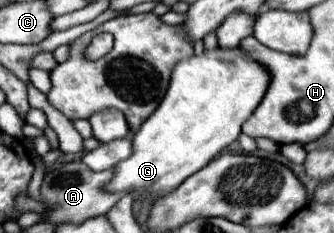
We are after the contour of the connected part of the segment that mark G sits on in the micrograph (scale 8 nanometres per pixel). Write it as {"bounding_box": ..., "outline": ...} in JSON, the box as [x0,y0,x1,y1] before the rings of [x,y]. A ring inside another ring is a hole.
{"bounding_box":[106,46,270,198],"outline":[[[216,46],[212,50],[204,50],[200,56],[194,54],[194,56],[190,56],[190,60],[186,58],[186,60],[178,62],[172,70],[172,80],[170,80],[168,92],[162,98],[160,106],[132,138],[132,146],[134,146],[132,156],[122,160],[116,166],[116,176],[108,182],[106,188],[112,192],[130,190],[136,196],[146,192],[152,198],[174,190],[190,174],[194,174],[202,166],[206,166],[212,158],[216,158],[224,148],[228,148],[240,136],[242,124],[262,102],[262,98],[268,90],[268,84],[270,84],[270,72],[260,62],[250,60],[250,56],[242,48]]]}

